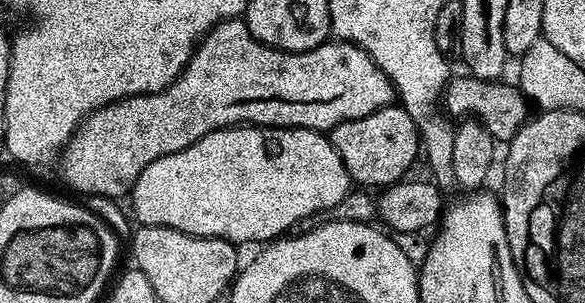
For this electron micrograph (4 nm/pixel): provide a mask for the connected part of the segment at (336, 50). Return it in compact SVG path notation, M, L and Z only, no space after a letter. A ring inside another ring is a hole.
M235 18L233 20L225 20L217 24L211 32L207 32L201 40L198 41L198 47L194 49L192 58L184 66L184 70L180 73L176 79L167 86L163 92L149 92L143 96L129 96L123 100L118 100L114 104L105 104L103 108L97 108L91 116L87 116L85 120L79 124L78 129L76 129L73 134L70 136L69 142L66 143L66 147L62 149L60 153L60 161L62 160L62 176L66 179L66 184L70 188L75 188L78 192L83 192L86 196L122 196L122 198L129 197L130 193L134 190L134 183L140 178L140 174L144 174L144 170L148 166L152 166L152 162L156 162L156 158L164 158L168 154L176 154L180 150L184 150L188 146L192 146L200 138L207 136L209 132L214 132L218 128L237 128L239 126L261 126L264 128L312 128L315 130L329 130L334 128L340 122L348 122L352 118L364 118L364 114L372 114L376 110L381 108L389 108L395 103L396 93L394 87L390 84L390 79L380 70L380 66L376 66L376 62L368 53L365 52L362 48L357 48L354 44L350 44L346 40L339 40L337 38L331 39L329 42L316 46L312 50L304 50L303 52L286 52L283 48L270 48L267 44L261 44L256 38L252 38L252 34L248 30L245 19Z

